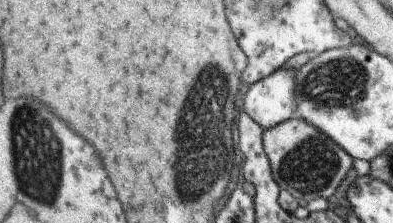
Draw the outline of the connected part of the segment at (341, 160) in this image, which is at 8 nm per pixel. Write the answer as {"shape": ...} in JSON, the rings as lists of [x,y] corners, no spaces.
{"shape":[[[297,116],[264,129],[262,140],[275,183],[298,201],[307,203],[319,197],[332,201],[333,193],[353,167],[354,159],[344,149],[319,128]]]}

